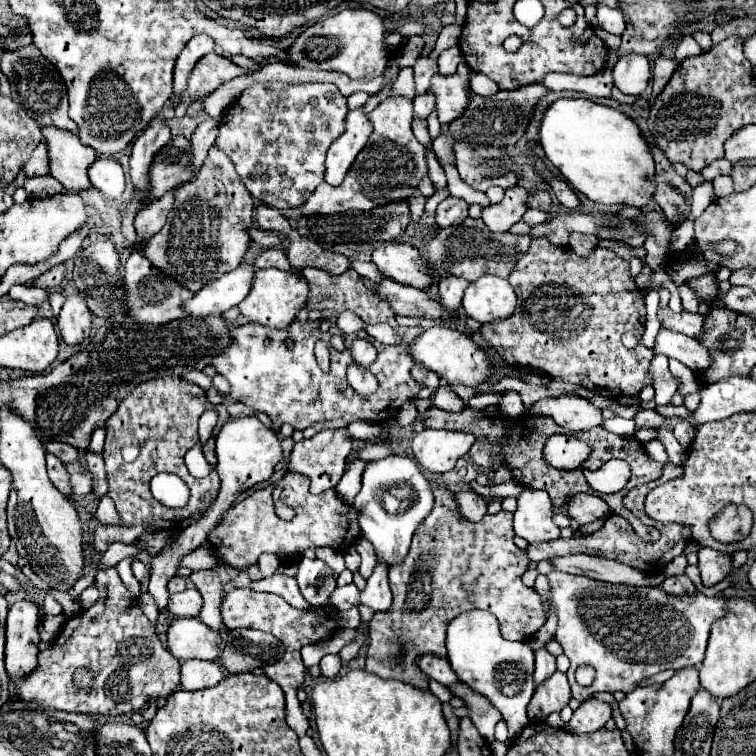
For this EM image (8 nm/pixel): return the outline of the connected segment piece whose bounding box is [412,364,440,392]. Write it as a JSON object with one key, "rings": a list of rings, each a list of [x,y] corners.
{"rings":[[[414,364],[414,366],[412,366],[412,376],[416,378],[416,382],[420,382],[420,384],[426,386],[426,388],[430,388],[432,392],[436,390],[436,386],[440,386],[440,377],[436,376],[432,370],[428,370],[426,366]]]}

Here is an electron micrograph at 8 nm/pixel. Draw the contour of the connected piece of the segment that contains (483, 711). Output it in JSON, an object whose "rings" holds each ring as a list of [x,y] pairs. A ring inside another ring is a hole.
{"rings":[[[456,682],[456,686],[452,684],[448,688],[456,698],[460,698],[464,702],[464,706],[468,708],[468,716],[472,718],[474,726],[478,728],[478,732],[488,740],[494,742],[494,728],[496,724],[502,720],[502,714],[496,706],[490,704],[490,700],[478,692],[474,692],[470,686]]]}

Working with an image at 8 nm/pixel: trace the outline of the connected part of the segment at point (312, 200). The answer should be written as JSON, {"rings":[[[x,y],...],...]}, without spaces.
{"rings":[[[388,98],[380,102],[370,114],[368,120],[372,122],[372,134],[364,150],[358,154],[352,170],[348,170],[344,182],[340,186],[328,186],[322,182],[318,190],[308,198],[308,202],[300,208],[304,214],[320,212],[320,214],[340,214],[348,210],[362,210],[368,212],[372,208],[410,200],[420,194],[418,188],[420,180],[428,176],[428,162],[426,162],[426,148],[416,140],[412,134],[412,100],[408,98]]]}

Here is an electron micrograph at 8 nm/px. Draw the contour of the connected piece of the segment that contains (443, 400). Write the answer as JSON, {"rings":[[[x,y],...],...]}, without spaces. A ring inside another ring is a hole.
{"rings":[[[440,386],[432,394],[432,400],[434,400],[436,408],[446,408],[446,412],[458,412],[460,408],[464,408],[462,400],[458,398],[458,394],[450,386]]]}

